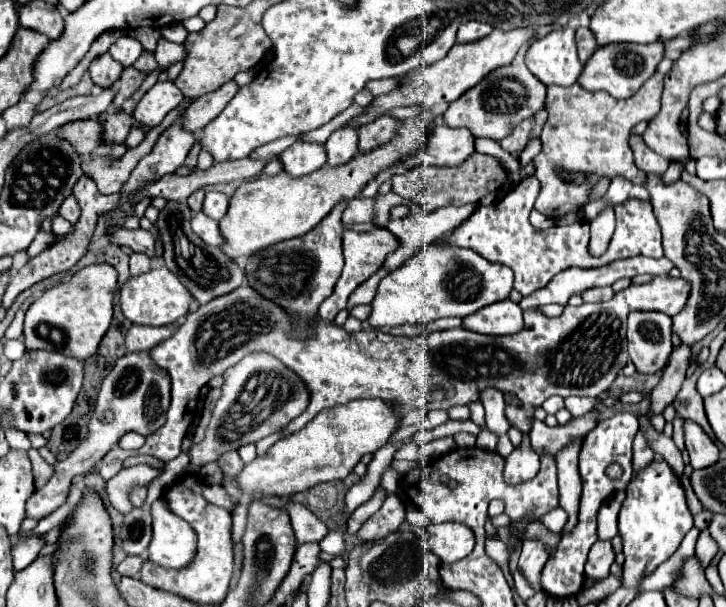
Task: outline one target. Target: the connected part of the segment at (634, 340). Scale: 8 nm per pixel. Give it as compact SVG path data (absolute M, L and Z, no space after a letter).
M630 312L628 352L640 374L656 374L668 364L672 354L670 324L664 312Z

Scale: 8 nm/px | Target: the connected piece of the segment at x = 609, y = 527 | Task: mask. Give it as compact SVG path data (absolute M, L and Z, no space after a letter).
M624 492L620 494L614 494L610 498L608 504L604 504L600 508L600 514L598 514L598 540L610 540L618 534L618 510L622 506L622 500L624 500Z

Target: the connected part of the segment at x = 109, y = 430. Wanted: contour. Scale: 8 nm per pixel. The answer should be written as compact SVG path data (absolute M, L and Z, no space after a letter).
M132 352L122 356L116 366L112 368L112 372L104 378L98 400L96 400L96 410L90 418L90 434L88 438L64 460L58 462L54 468L54 476L50 478L50 482L36 490L28 502L26 502L26 516L32 520L42 520L46 518L50 512L54 512L56 508L60 508L66 498L68 498L68 490L70 490L70 480L76 474L86 474L88 470L92 470L102 456L112 450L116 446L116 442L126 434L126 432L138 432L142 436L148 436L152 432L156 432L158 428L164 426L166 422L166 412L170 406L170 378L168 372L158 368L152 360L148 352Z

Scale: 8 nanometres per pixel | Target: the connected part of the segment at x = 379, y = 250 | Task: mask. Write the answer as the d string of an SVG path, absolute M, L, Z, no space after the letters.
M376 228L374 232L354 232L354 230L344 230L344 260L346 260L346 264L344 264L344 270L342 270L342 276L340 276L340 280L336 282L336 286L334 286L334 292L332 292L332 296L328 296L322 304L320 304L320 310L318 310L318 314L324 318L324 320L334 320L336 318L336 314L342 310L342 308L346 308L346 304L348 304L348 298L350 298L350 294L364 282L364 280L368 280L380 266L382 266L382 262L386 260L386 256L392 252L392 250L396 250L396 246L398 246L398 240L396 240L396 236L392 234L392 232L388 232L386 228Z

